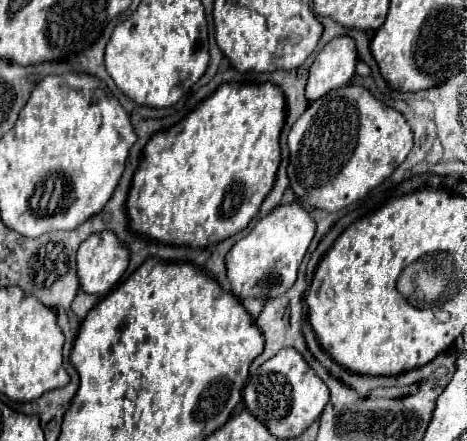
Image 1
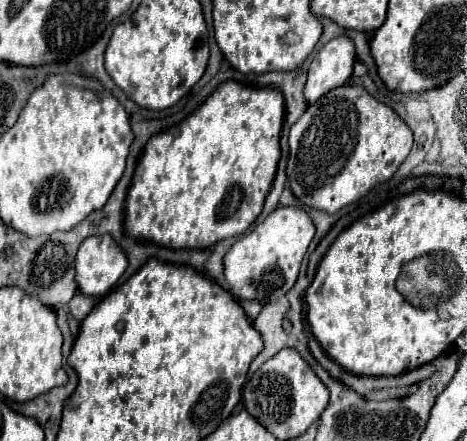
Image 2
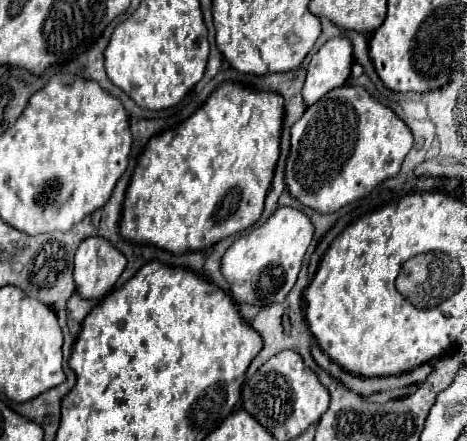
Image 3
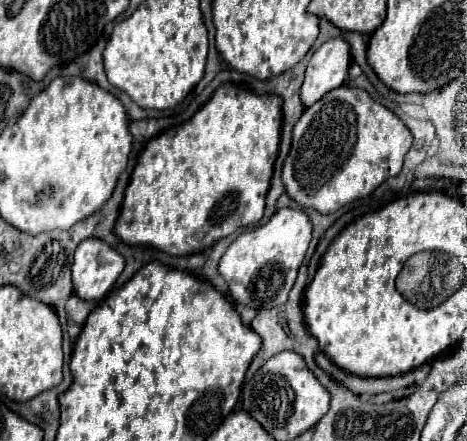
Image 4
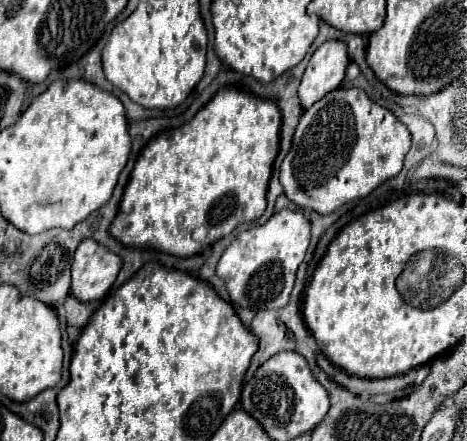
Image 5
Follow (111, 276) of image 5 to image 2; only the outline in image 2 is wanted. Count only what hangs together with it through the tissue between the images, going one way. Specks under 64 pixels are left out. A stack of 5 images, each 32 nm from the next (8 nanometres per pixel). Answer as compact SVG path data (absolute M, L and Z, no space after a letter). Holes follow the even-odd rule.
M108 234L86 238L76 254L76 282L82 294L106 296L128 266L126 252Z

